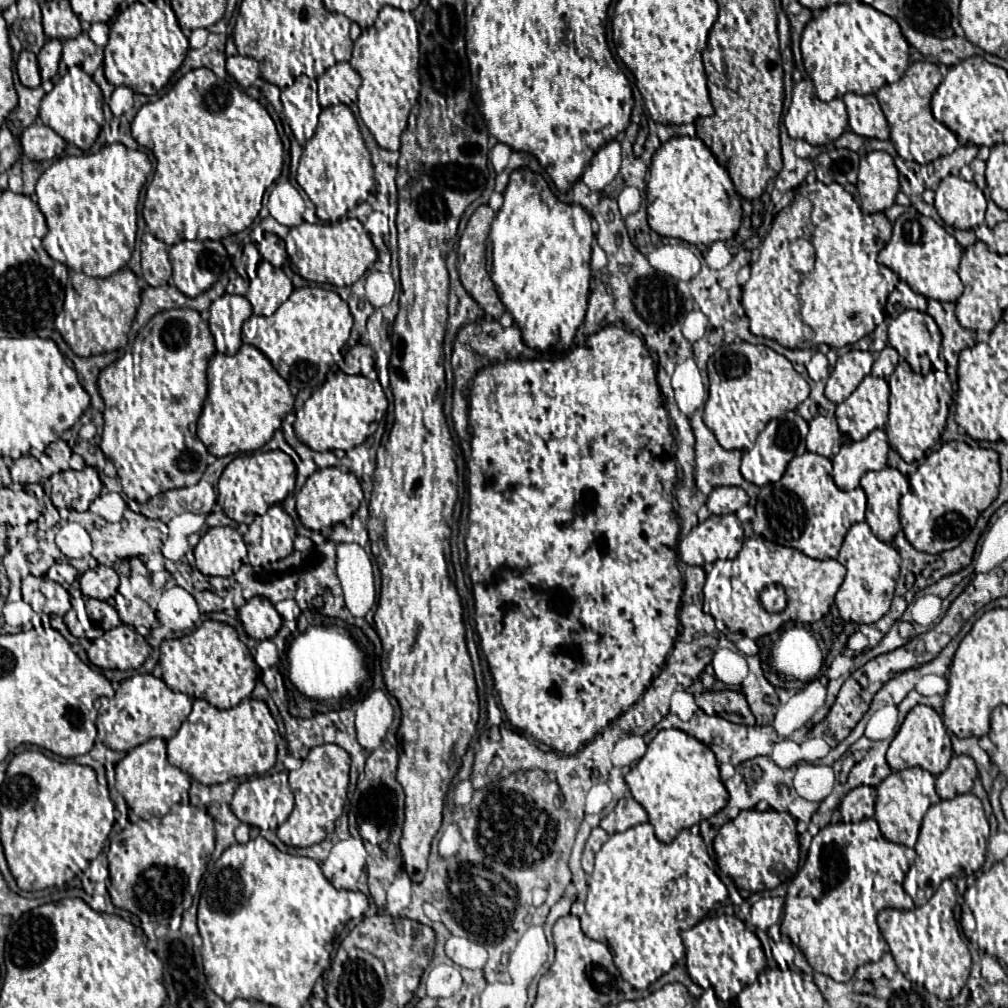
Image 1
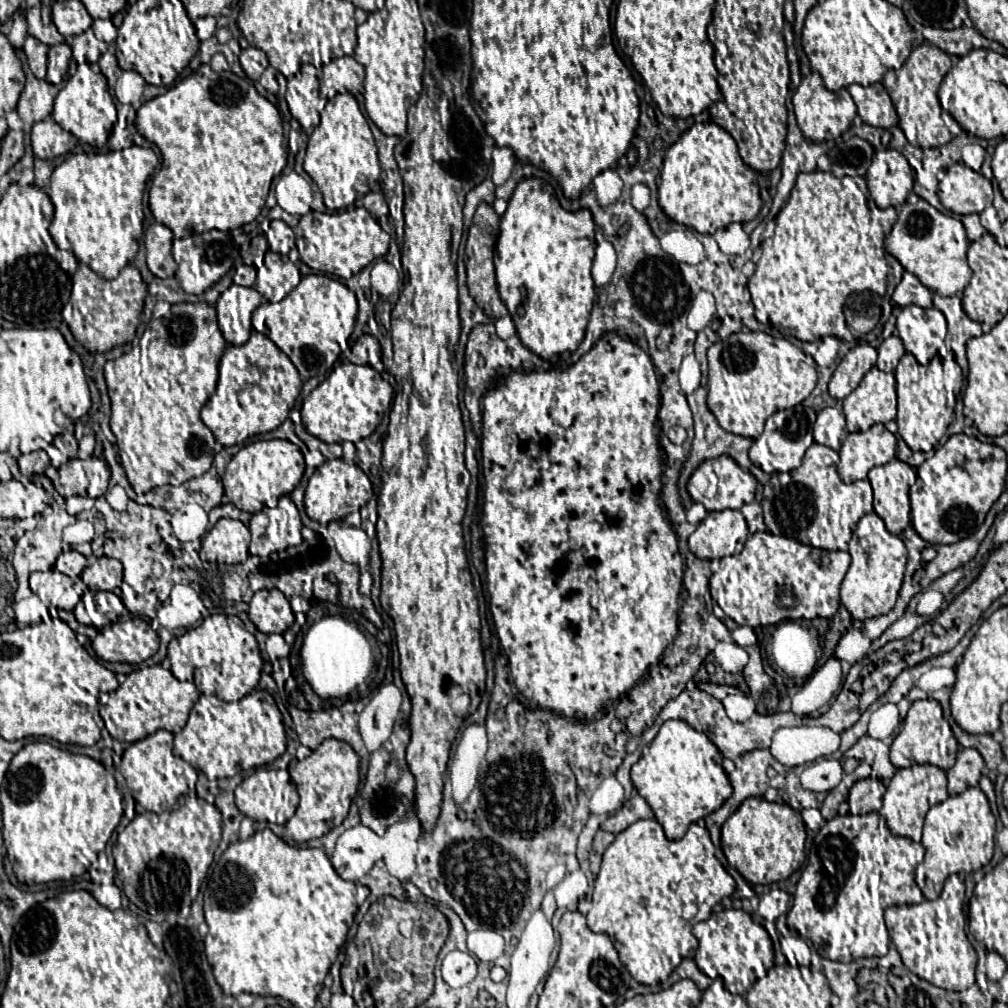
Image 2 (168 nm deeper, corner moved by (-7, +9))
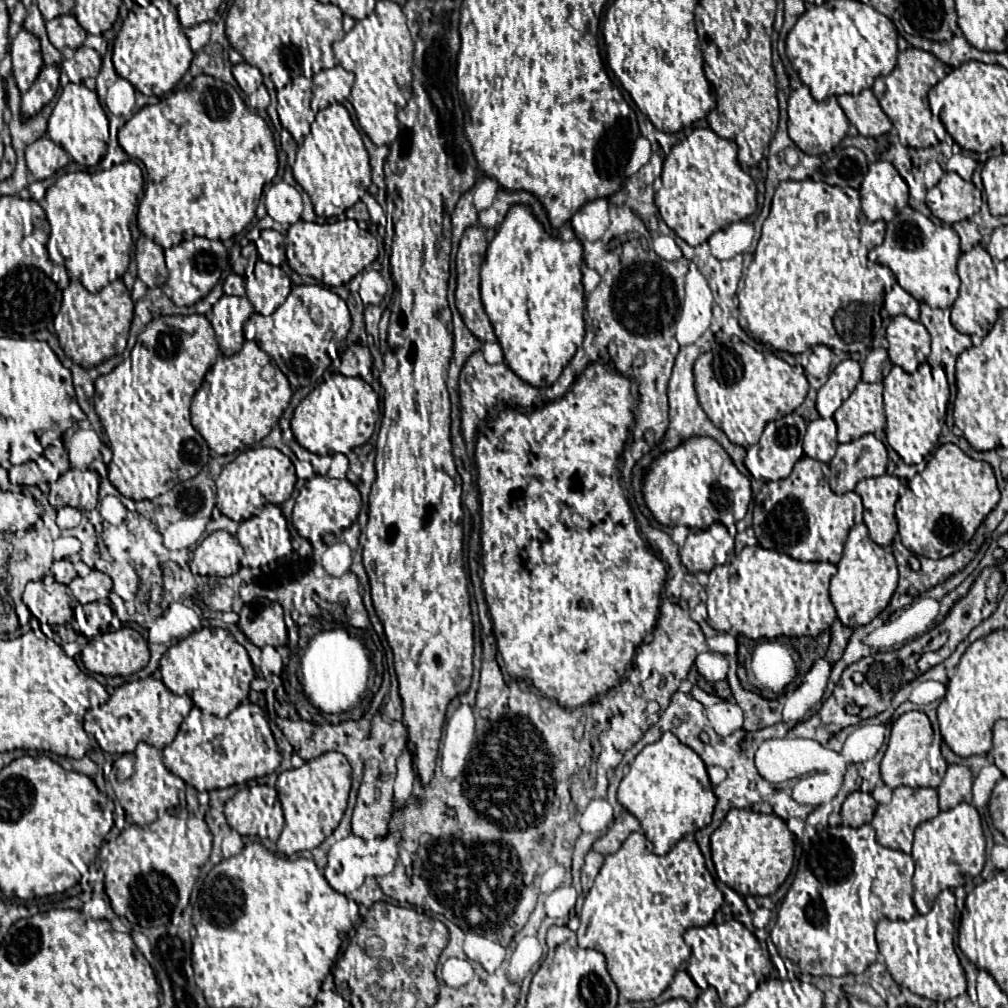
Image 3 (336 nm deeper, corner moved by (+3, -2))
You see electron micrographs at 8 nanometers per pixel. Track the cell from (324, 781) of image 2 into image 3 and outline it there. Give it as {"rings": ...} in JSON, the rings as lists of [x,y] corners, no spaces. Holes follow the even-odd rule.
{"rings":[[[326,752],[310,762],[306,762],[302,768],[292,768],[282,774],[278,774],[276,780],[276,792],[282,802],[286,826],[276,842],[278,854],[292,856],[302,850],[312,850],[320,846],[338,826],[344,810],[346,800],[350,794],[350,764],[344,754],[340,752]]]}

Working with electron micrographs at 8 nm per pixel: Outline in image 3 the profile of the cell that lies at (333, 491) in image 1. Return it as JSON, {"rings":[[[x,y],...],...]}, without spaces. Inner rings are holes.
{"rings":[[[316,476],[300,490],[292,514],[292,524],[302,538],[314,543],[324,534],[340,534],[342,530],[346,530],[358,518],[360,504],[362,504],[360,492],[346,478],[336,480],[330,476]]]}

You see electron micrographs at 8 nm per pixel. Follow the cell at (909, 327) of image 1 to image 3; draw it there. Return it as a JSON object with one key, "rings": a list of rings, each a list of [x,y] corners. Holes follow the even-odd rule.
{"rings":[[[906,316],[892,318],[886,328],[888,340],[888,356],[892,364],[904,368],[906,372],[916,372],[916,368],[930,354],[930,334],[922,326],[922,322],[914,322]]]}

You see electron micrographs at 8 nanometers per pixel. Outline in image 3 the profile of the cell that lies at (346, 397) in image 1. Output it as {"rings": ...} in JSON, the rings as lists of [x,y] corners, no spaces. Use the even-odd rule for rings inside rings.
{"rings":[[[342,374],[330,376],[314,388],[292,414],[294,438],[314,454],[348,454],[352,448],[362,446],[374,432],[380,418],[378,394],[362,378],[348,378]]]}

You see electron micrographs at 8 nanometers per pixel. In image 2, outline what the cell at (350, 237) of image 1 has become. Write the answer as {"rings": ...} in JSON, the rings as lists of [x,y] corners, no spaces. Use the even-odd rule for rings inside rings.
{"rings":[[[364,207],[346,208],[346,211],[333,213],[318,213],[310,211],[300,217],[298,229],[296,229],[296,247],[300,253],[300,259],[322,273],[336,275],[340,279],[350,279],[352,275],[360,273],[366,265],[370,265],[374,259],[386,255],[390,237],[378,221],[366,211]]]}

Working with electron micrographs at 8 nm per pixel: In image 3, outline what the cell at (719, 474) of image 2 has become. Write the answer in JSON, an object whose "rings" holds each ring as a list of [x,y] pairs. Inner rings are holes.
{"rings":[[[692,436],[684,442],[680,442],[674,450],[662,452],[660,456],[656,456],[644,472],[642,494],[644,494],[644,502],[646,502],[648,510],[652,512],[654,520],[662,526],[682,524],[686,528],[706,528],[714,522],[722,522],[728,530],[732,530],[732,534],[736,534],[734,524],[746,516],[748,504],[752,500],[750,480],[738,472],[738,468],[734,466],[734,462],[726,454],[726,450],[710,436]]]}

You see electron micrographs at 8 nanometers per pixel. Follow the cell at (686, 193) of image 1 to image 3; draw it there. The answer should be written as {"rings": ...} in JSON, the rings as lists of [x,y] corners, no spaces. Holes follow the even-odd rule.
{"rings":[[[710,128],[694,130],[668,154],[662,170],[662,188],[656,192],[662,220],[690,246],[706,242],[714,232],[748,218],[756,210],[756,184],[738,164],[736,146]]]}

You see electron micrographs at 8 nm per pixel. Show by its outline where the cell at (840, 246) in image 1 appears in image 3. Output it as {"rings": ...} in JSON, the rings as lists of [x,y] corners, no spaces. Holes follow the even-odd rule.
{"rings":[[[812,178],[802,182],[780,182],[772,198],[770,214],[762,226],[754,260],[750,262],[738,290],[740,326],[756,342],[788,354],[800,354],[816,344],[830,348],[836,348],[838,344],[838,348],[842,348],[850,342],[860,342],[870,336],[872,330],[873,333],[881,330],[883,320],[878,312],[896,279],[888,267],[866,258],[866,248],[872,250],[880,246],[885,230],[884,221],[866,220],[861,210],[860,193],[853,188],[830,186],[826,182],[814,182]]]}

